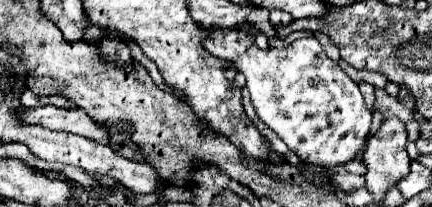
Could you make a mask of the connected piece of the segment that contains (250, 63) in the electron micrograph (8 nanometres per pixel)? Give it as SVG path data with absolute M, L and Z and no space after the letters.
M246 26L204 28L204 30L208 34L204 38L204 50L208 50L216 58L232 62L234 68L246 76L246 88L252 96L252 104L256 108L258 118L268 128L272 128L298 158L302 158L308 164L334 168L334 166L350 162L358 154L358 150L366 142L372 114L368 112L368 108L364 104L358 84L352 82L352 78L326 56L324 48L320 46L320 42L314 36L294 40L286 48L262 50L256 46L254 34Z

